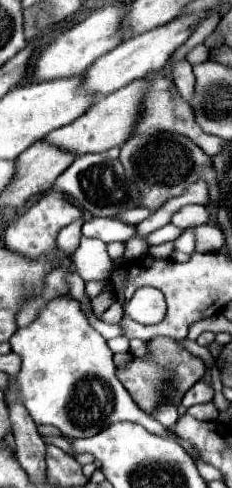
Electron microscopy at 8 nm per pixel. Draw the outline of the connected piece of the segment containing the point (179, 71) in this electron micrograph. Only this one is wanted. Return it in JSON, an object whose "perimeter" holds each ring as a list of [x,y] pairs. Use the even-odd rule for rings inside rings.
{"perimeter":[[[170,60],[170,70],[172,70],[172,78],[174,78],[176,88],[180,90],[184,100],[188,100],[192,96],[192,86],[194,86],[194,74],[192,74],[190,62]]]}

